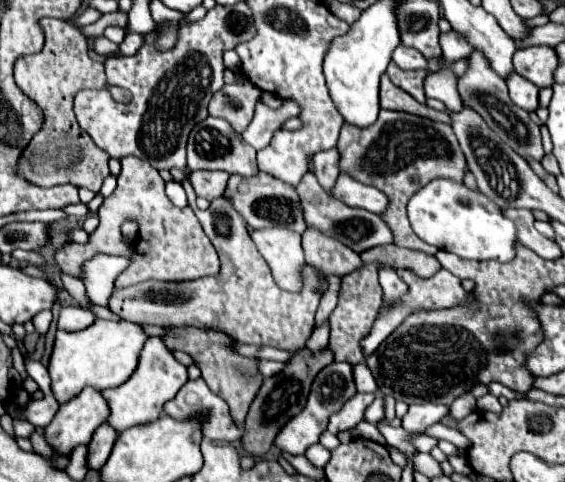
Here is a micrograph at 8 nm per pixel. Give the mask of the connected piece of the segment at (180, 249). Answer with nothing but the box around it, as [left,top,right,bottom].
[53,159,221,289]

